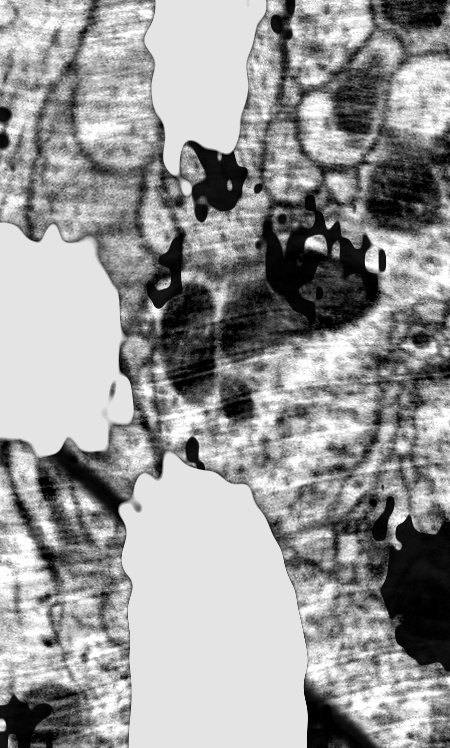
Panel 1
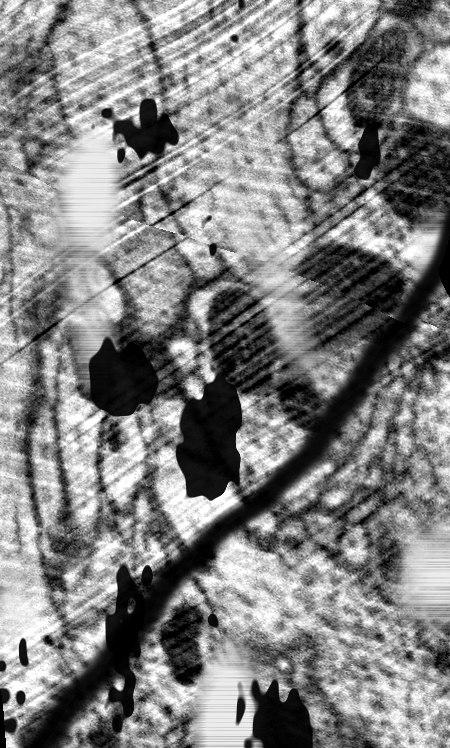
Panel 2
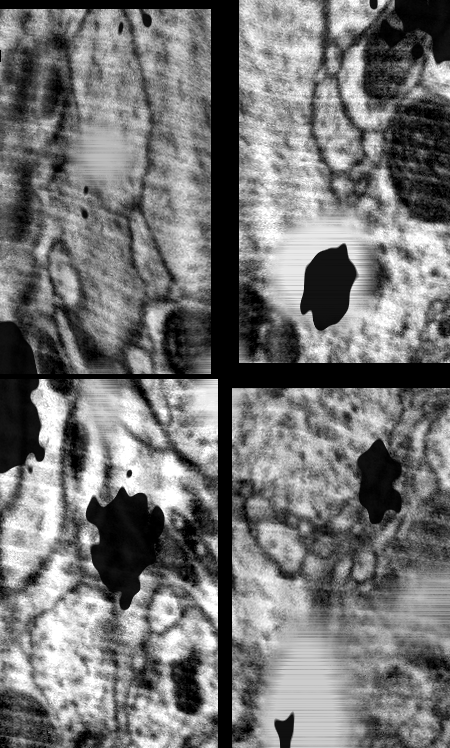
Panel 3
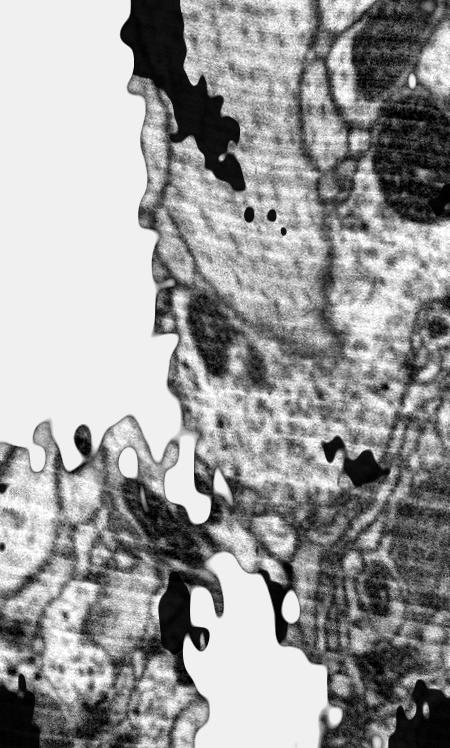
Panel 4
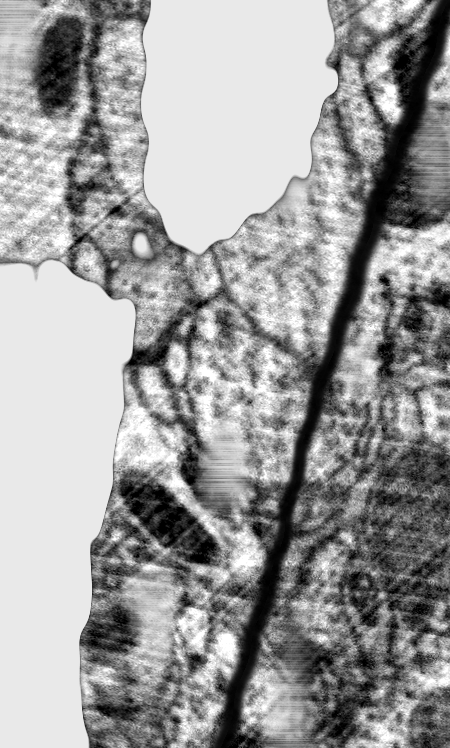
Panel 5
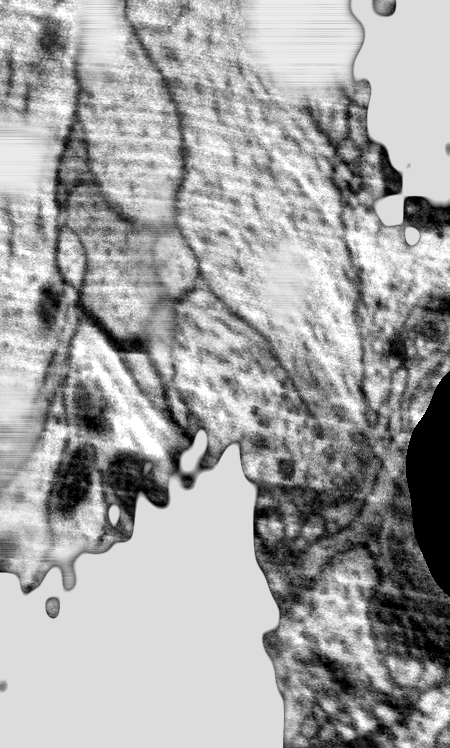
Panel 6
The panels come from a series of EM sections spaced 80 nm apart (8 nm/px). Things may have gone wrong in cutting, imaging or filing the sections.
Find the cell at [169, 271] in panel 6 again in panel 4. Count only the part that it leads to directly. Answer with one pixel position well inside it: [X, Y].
[173, 250]

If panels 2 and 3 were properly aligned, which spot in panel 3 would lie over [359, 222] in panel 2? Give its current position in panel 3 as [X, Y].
[368, 211]

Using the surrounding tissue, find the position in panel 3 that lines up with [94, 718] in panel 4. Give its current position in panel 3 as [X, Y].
[84, 730]

